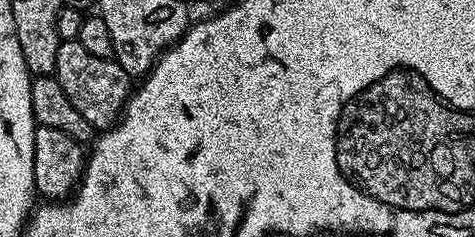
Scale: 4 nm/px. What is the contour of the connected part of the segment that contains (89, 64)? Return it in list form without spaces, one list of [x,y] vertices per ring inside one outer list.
[[[60,41],[57,48],[57,68],[55,79],[65,88],[65,96],[73,103],[73,108],[89,120],[89,124],[96,131],[110,130],[119,120],[127,99],[133,93],[132,75],[121,68],[121,64],[114,58],[93,56],[85,48],[81,48],[79,41]]]

